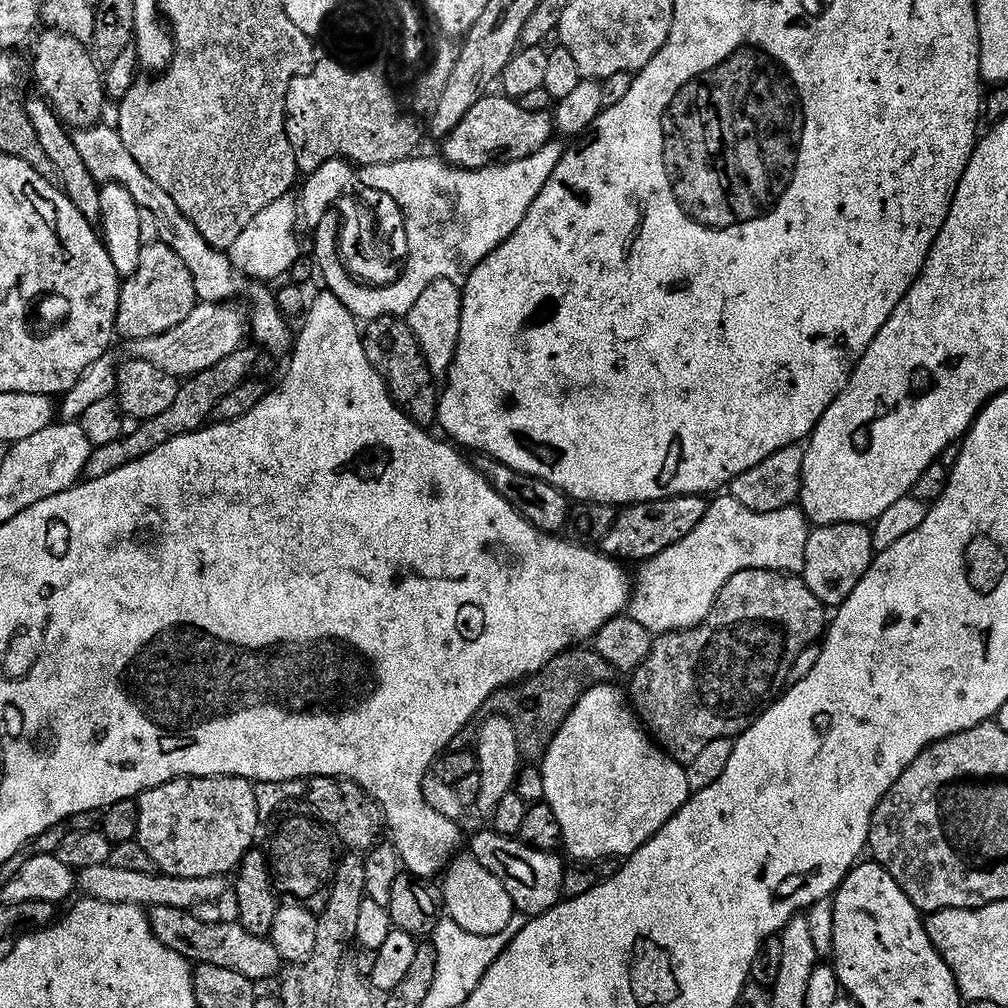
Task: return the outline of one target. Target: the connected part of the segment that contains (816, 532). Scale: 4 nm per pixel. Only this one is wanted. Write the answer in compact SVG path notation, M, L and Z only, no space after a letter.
M831 524L825 528L816 526L809 531L806 542L806 566L802 578L810 590L814 590L814 598L818 598L829 610L835 610L854 594L854 586L862 582L866 570L870 570L874 557L877 555L872 541L872 530L867 524Z

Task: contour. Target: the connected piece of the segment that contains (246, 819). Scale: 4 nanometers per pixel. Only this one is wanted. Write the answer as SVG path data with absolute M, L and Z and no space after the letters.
M185 776L179 780L166 782L157 788L148 788L140 793L136 800L138 806L138 834L135 841L141 844L142 849L146 850L146 854L156 864L157 869L166 876L173 876L174 878L210 878L211 876L228 876L235 873L244 855L253 851L255 844L252 843L256 840L256 831L262 828L253 785L253 781L244 780L241 776Z

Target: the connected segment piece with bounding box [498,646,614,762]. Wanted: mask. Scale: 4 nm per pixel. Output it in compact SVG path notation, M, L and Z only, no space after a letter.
M577 646L568 649L560 656L555 656L541 672L535 676L527 677L523 682L515 686L509 686L499 693L498 701L502 707L503 715L512 721L516 728L516 735L520 738L528 736L526 740L526 756L532 762L543 761L548 753L552 739L562 730L568 715L574 710L574 706L591 688L597 684L609 683L614 676L614 670L602 654L598 654L591 647Z

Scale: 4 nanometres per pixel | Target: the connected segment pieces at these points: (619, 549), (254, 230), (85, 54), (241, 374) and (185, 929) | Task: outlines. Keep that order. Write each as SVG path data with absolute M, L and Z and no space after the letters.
M675 496L665 500L651 500L645 504L630 504L616 513L616 521L602 541L604 555L621 562L653 560L662 550L670 550L686 534L694 531L694 526L706 518L709 501L703 496Z
M291 195L278 198L278 202L270 202L246 230L234 242L230 250L232 267L241 276L252 282L272 282L279 276L284 276L296 264L300 256L300 244L296 241L296 228L298 229L298 204Z
M44 30L35 37L36 49L32 52L32 70L36 74L36 84L47 97L56 115L69 129L95 128L104 116L106 95L104 91L105 73L96 63L89 45L70 38L61 32Z
M240 347L234 354L222 358L218 366L185 379L178 390L178 398L174 398L174 406L170 406L170 410L165 410L163 414L158 414L158 418L143 421L135 435L120 436L118 442L110 442L110 446L93 448L84 467L83 479L106 478L106 474L114 474L114 470L122 470L122 466L130 466L130 462L138 462L146 458L146 454L154 454L158 446L166 446L166 442L174 442L174 438L182 438L191 432L199 432L212 420L218 402L222 402L222 398L235 392L253 375L252 367L259 362L261 353L255 347L252 347L253 349L248 347Z
M170 906L151 909L148 912L148 921L152 924L154 934L158 942L162 942L162 946L174 950L174 954L178 954L193 965L222 966L222 970L234 970L234 974L242 974L253 982L261 982L260 980L268 980L271 976L281 975L282 961L271 939L267 936L250 934L250 930L246 930L238 922L207 924L194 918L191 911Z

